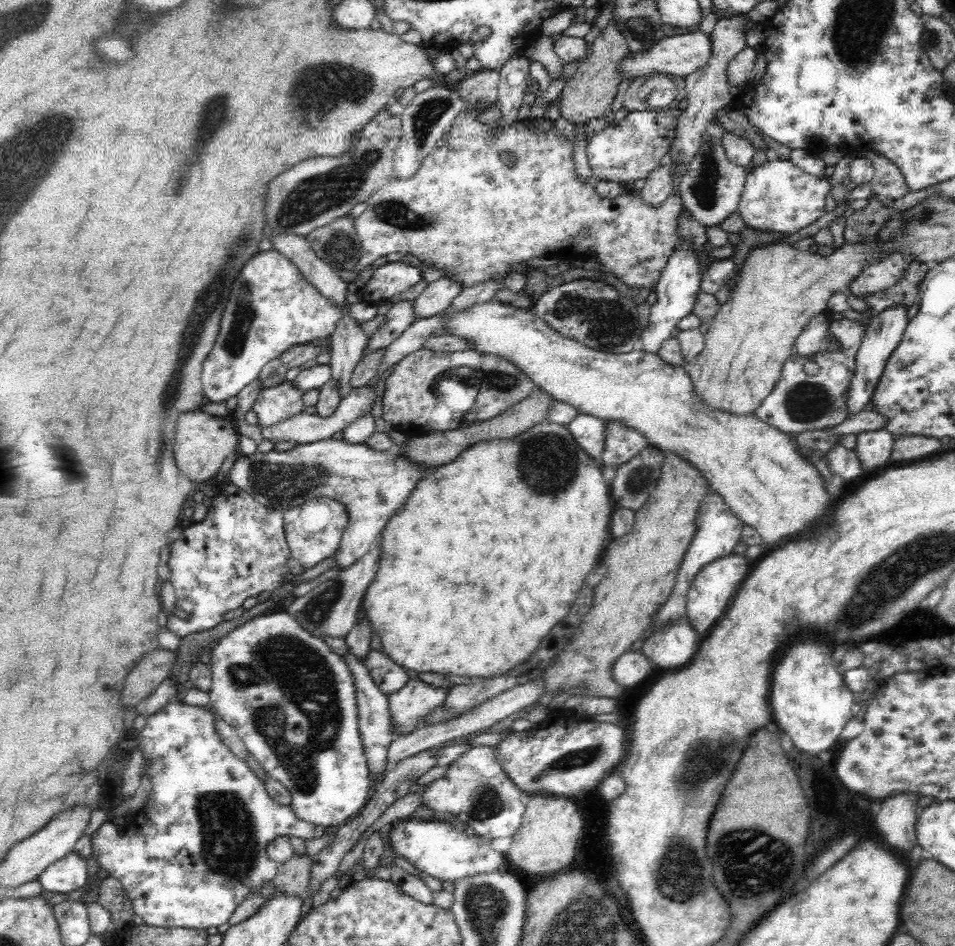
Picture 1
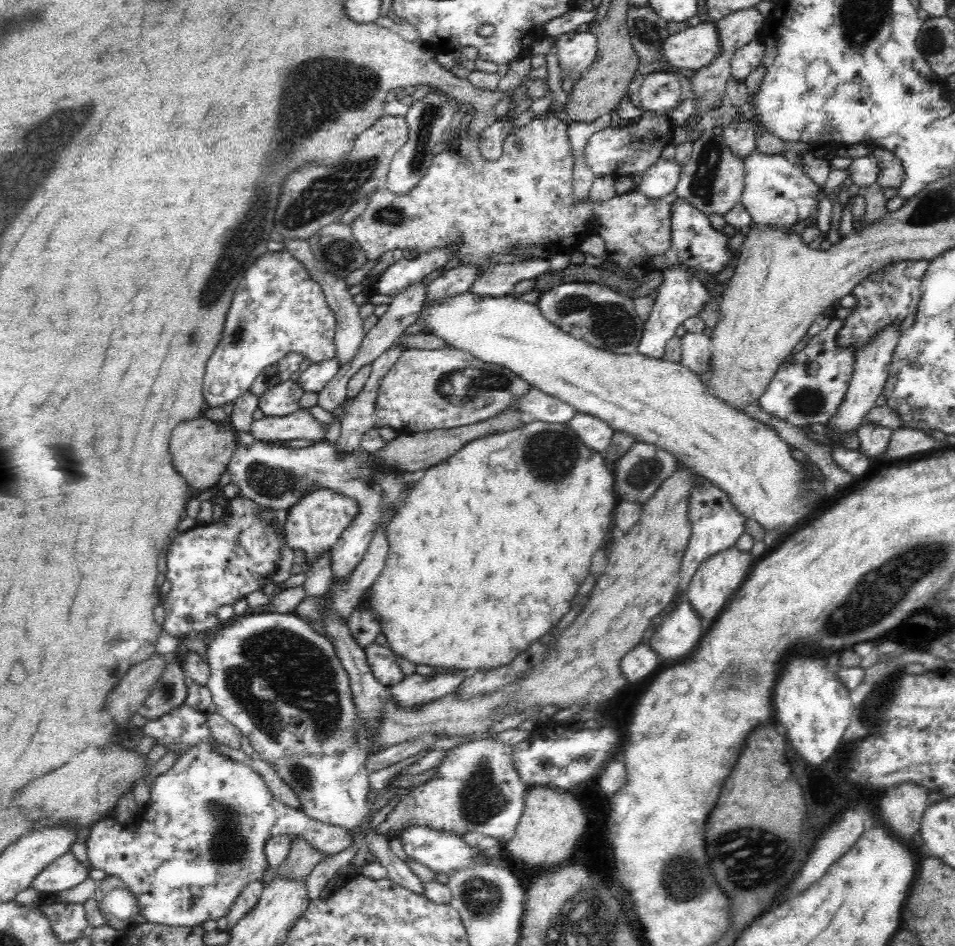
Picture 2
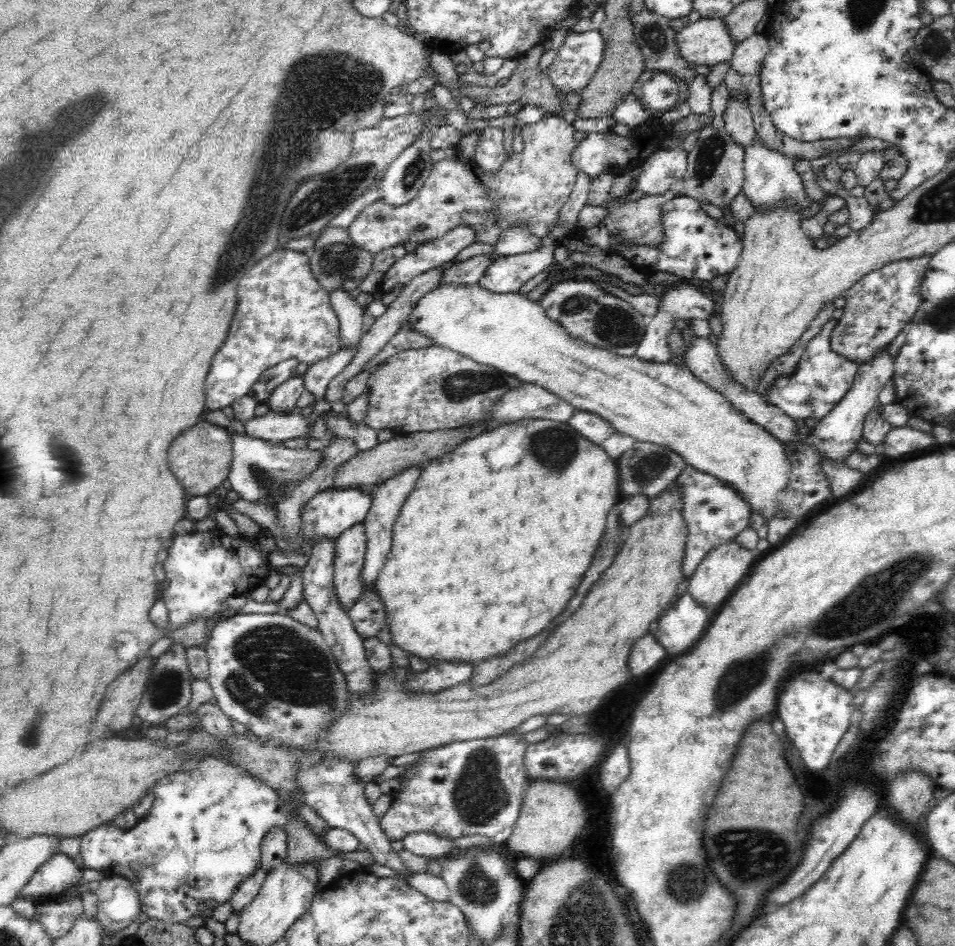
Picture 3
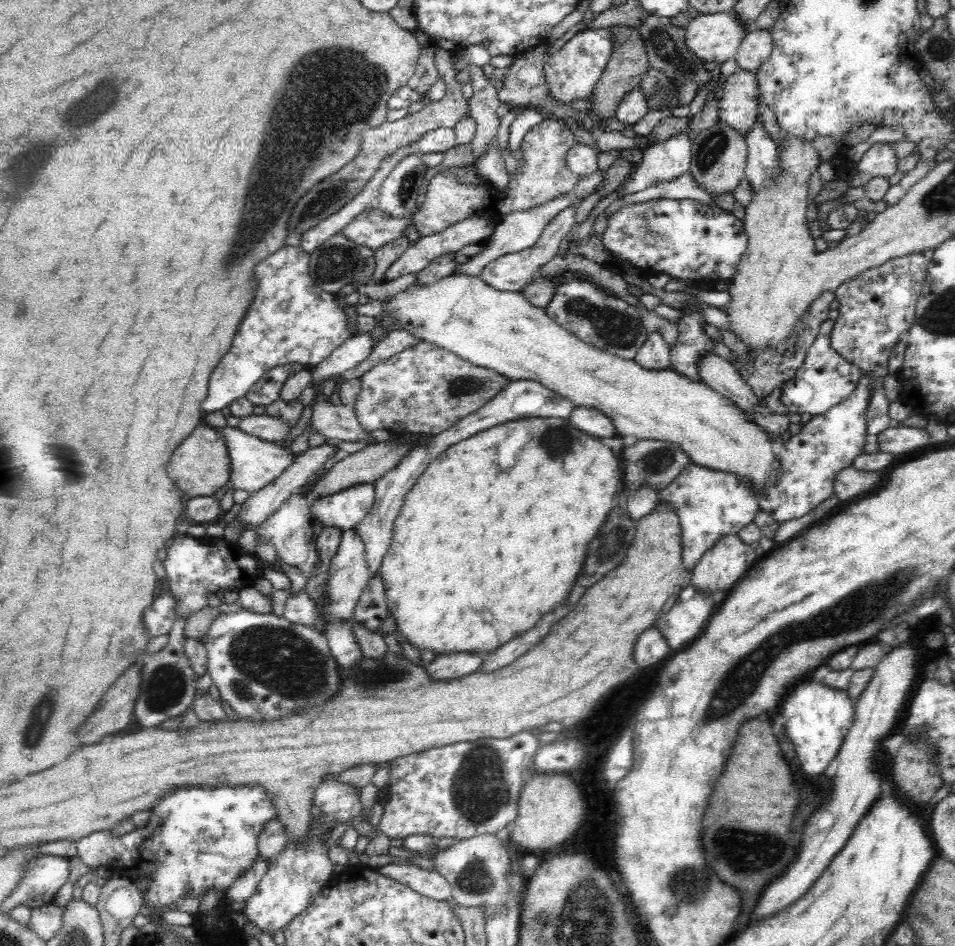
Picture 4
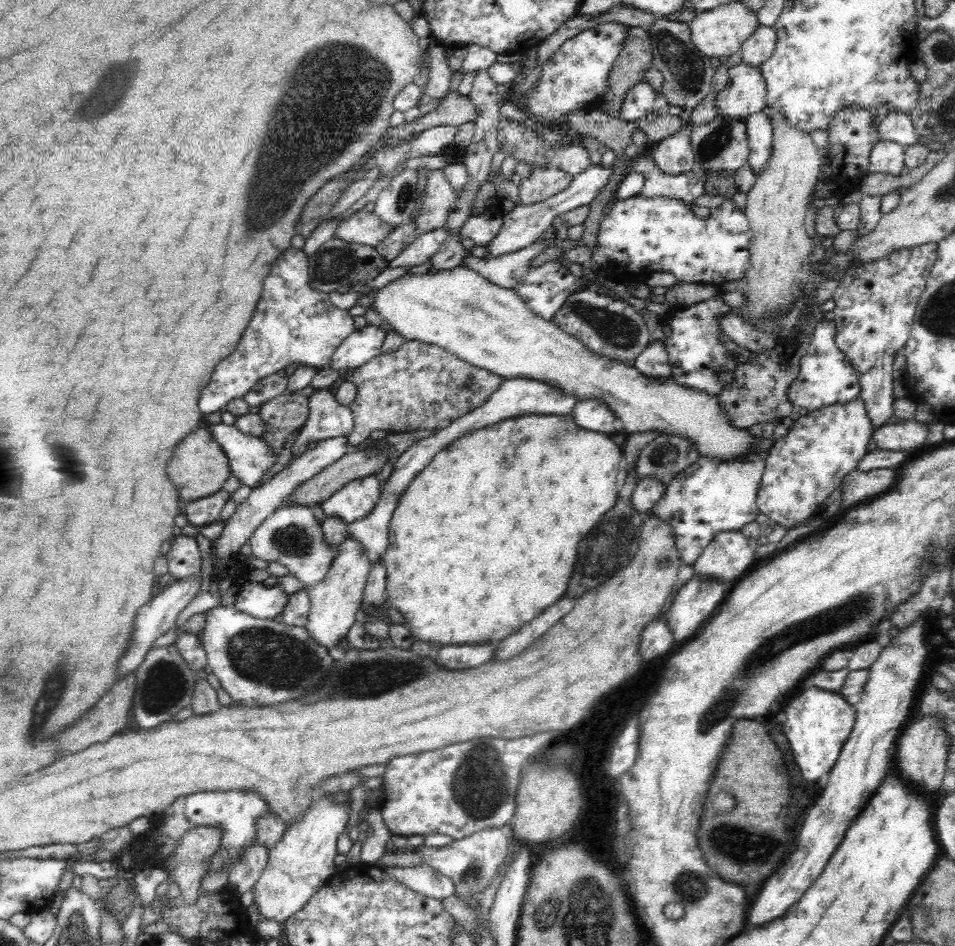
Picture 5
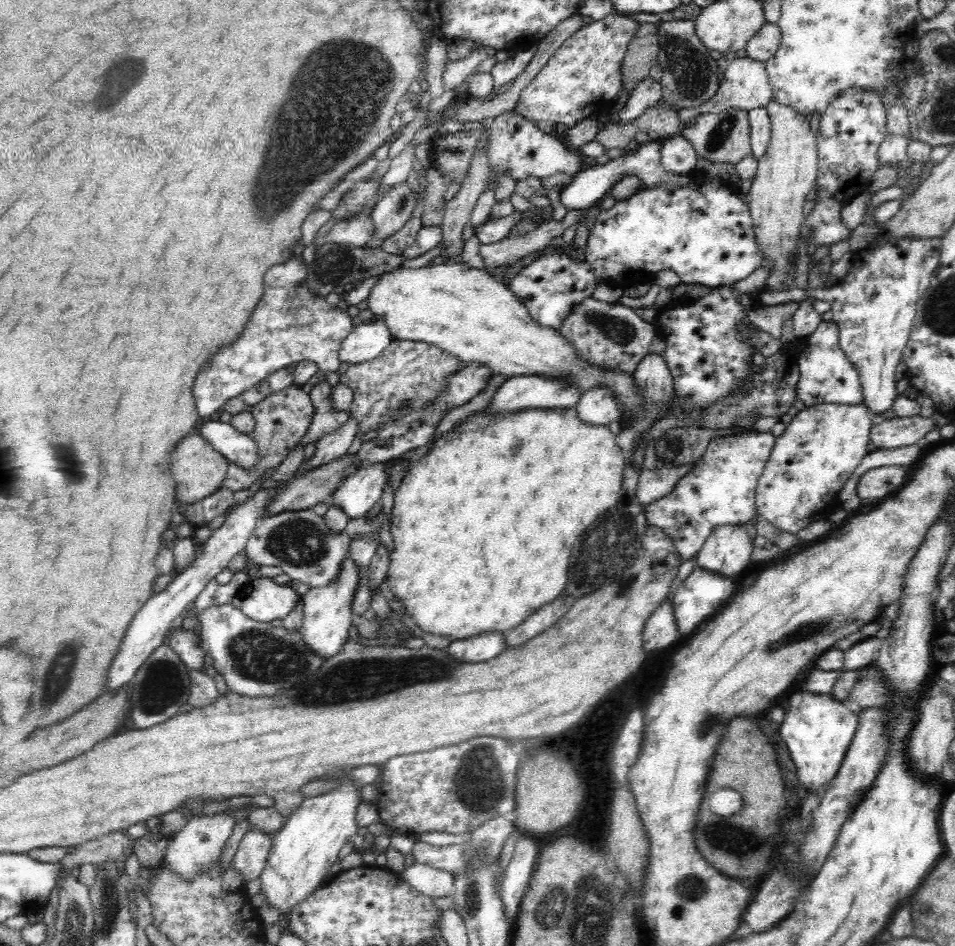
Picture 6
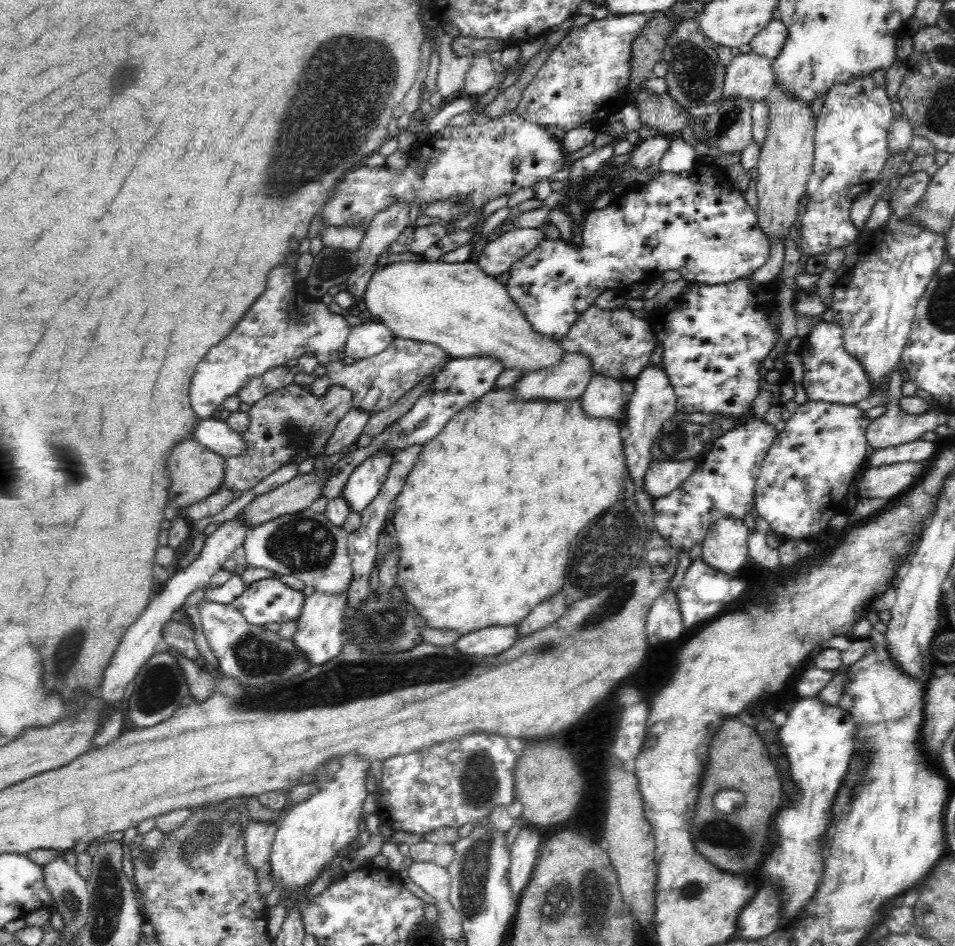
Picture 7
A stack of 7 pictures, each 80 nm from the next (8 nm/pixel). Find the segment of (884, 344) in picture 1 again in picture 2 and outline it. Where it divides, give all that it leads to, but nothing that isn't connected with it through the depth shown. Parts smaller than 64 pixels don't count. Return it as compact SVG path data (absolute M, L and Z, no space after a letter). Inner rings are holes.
M888 324L886 328L880 328L878 334L874 334L860 350L857 350L852 378L849 380L846 396L839 406L836 416L830 419L830 430L834 430L834 434L837 432L844 436L846 432L857 430L868 410L875 407L874 402L880 396L880 392L884 388L884 382L888 378L891 358L901 334L900 324Z

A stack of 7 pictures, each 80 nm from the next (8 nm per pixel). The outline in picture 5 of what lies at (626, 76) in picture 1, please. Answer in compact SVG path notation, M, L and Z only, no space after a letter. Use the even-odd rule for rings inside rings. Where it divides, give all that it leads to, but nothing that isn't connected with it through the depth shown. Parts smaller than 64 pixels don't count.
M736 1L712 10L696 13L689 25L690 39L692 39L692 45L696 46L700 53L710 59L718 58L725 61L730 55L736 54L740 50L744 40L757 29L758 25L756 13L752 13L748 7L744 7L740 1Z

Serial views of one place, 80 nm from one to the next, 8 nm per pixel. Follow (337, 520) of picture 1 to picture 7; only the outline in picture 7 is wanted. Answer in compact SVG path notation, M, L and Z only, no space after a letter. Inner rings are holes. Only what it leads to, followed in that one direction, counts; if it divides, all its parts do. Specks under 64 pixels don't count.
M382 450L359 464L340 490L340 497L348 503L350 512L360 514L378 496L392 466L393 456Z

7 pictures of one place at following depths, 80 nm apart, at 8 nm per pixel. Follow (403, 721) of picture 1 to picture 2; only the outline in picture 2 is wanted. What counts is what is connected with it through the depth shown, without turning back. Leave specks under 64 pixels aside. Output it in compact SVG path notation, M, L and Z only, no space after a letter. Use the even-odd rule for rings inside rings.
M462 672L458 674L438 673L431 677L424 677L418 673L405 675L394 688L389 688L390 698L398 709L417 709L422 705L442 700L450 696L462 682Z

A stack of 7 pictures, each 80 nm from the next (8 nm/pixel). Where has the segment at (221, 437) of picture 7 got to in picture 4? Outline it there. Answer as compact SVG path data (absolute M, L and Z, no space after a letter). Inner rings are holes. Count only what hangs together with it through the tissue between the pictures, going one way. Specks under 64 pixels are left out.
M230 426L221 430L231 458L230 485L234 487L234 490L245 490L248 496L267 487L297 457L297 454L284 447L283 443L271 443Z

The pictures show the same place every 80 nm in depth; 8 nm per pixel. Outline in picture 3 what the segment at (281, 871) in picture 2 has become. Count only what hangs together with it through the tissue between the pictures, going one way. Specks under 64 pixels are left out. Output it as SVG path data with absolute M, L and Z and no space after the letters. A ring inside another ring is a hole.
M292 819L286 826L288 865L319 863L336 855L336 852L320 843L312 831L298 819Z

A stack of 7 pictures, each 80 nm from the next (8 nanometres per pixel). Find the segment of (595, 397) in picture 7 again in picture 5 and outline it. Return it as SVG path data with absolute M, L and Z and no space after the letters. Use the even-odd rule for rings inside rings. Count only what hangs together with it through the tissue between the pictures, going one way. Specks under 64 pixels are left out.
M596 399L577 401L571 415L574 423L582 430L608 436L619 431L614 413L602 401Z

